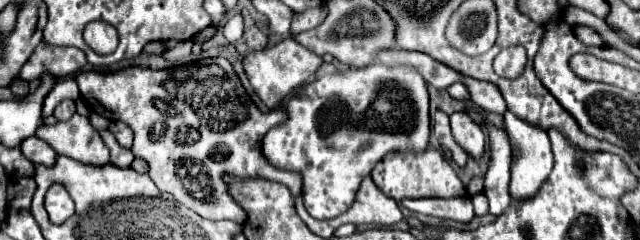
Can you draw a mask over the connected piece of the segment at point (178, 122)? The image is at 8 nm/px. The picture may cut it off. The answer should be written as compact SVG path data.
M204 58L196 64L170 70L124 68L120 72L80 72L76 76L80 96L86 104L106 116L120 120L134 132L132 154L150 164L150 178L180 204L208 220L246 222L246 212L230 198L224 174L236 178L266 178L290 188L298 198L302 192L300 174L272 168L260 154L266 132L286 118L284 110L264 114L246 94L240 78L226 58Z

